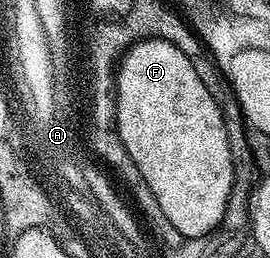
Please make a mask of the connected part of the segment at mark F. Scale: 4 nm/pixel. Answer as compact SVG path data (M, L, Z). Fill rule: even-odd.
M140 41L137 45L133 45L130 49L125 50L119 64L116 66L115 112L115 132L117 137L122 141L123 147L127 149L127 153L131 155L131 159L134 160L135 166L139 169L139 175L146 181L151 195L154 196L153 205L156 208L161 208L161 213L169 220L170 227L175 232L182 233L181 237L185 239L203 237L212 233L220 225L224 217L224 211L227 209L228 196L231 195L231 150L228 147L227 130L224 127L220 107L216 99L212 97L211 91L207 91L207 87L203 87L203 79L199 79L199 75L195 75L195 67L191 67L191 59L187 59L187 55L183 55L183 51L179 51L179 47L175 47L166 41Z

